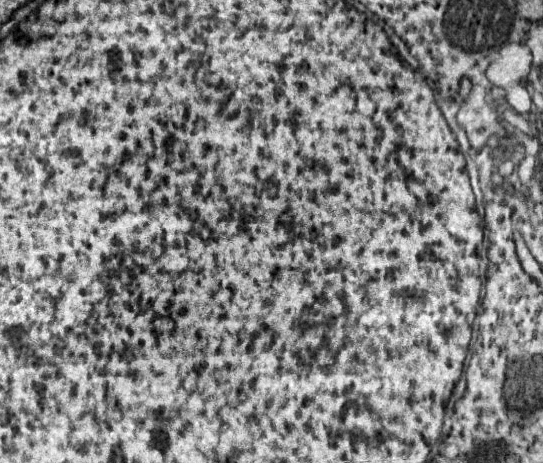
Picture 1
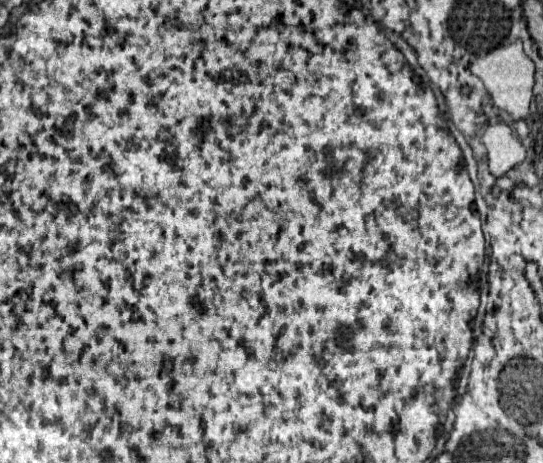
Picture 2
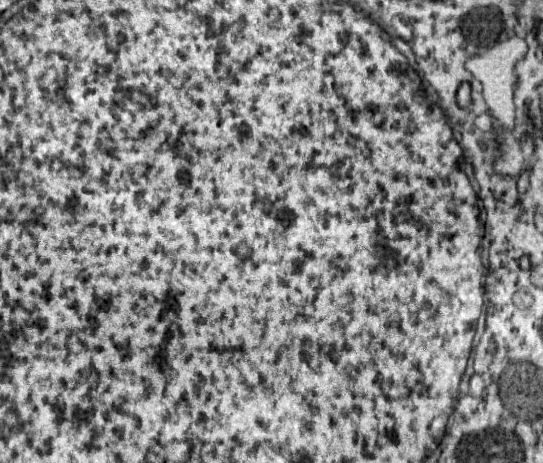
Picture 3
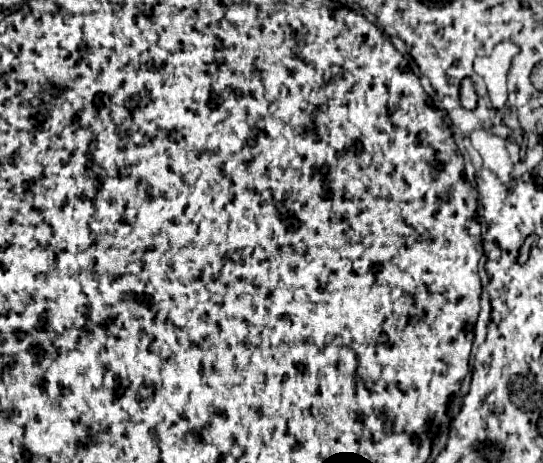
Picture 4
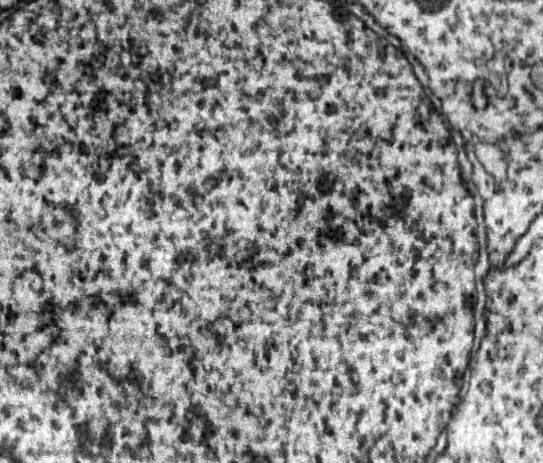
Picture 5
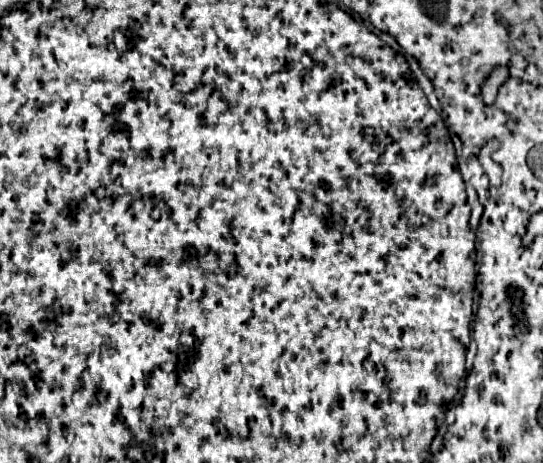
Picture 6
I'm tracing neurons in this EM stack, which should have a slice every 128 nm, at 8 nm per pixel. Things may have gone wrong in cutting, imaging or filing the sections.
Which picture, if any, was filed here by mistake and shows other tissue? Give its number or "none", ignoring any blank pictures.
none

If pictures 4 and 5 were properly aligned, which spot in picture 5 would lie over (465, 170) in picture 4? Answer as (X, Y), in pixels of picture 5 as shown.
(465, 170)

